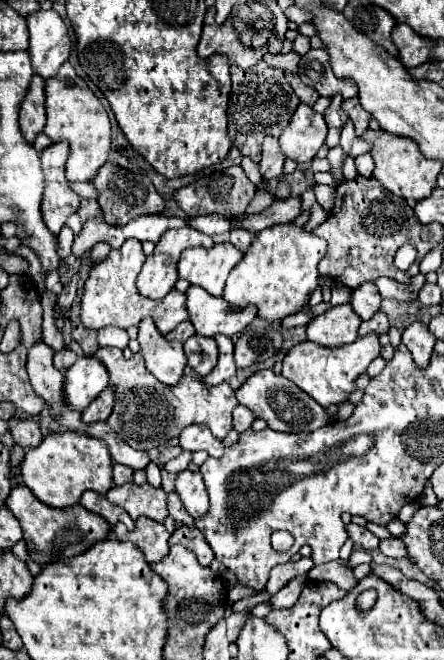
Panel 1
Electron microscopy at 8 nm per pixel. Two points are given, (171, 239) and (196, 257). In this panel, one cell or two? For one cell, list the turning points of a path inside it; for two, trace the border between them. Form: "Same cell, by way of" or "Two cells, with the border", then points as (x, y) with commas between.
Two cells, with the border (179, 279), (177, 263), (184, 250), (193, 247), (212, 248), (212, 246), (215, 245)

